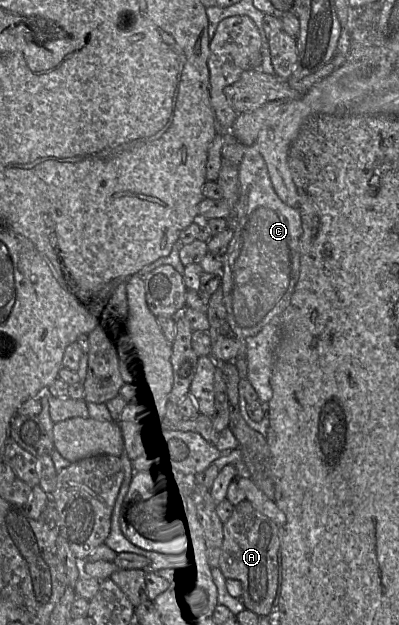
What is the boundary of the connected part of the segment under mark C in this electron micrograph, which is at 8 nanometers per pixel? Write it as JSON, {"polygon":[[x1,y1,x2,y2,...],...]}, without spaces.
{"polygon":[[256,144,245,146,238,179,239,199,234,216,228,219,233,237,222,257,221,289,231,336,245,341,247,378,260,403,268,404,274,353,280,341,278,318,290,303,300,273,302,221,299,210,285,204,275,192]]}

